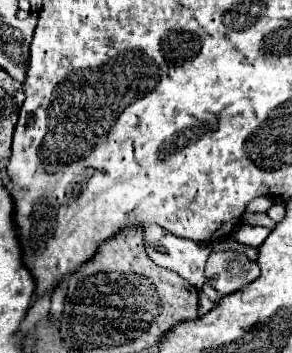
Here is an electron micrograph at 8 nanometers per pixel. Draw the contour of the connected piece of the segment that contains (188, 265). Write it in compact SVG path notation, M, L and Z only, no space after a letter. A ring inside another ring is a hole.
M158 225L144 227L144 243L150 259L156 265L176 271L182 279L198 289L206 283L204 265L212 253L208 243L192 243L190 239L180 239Z

